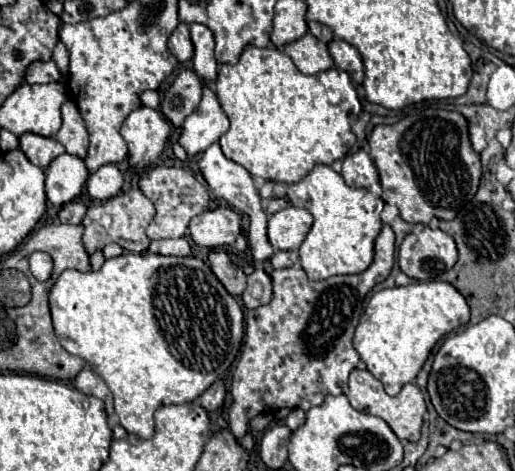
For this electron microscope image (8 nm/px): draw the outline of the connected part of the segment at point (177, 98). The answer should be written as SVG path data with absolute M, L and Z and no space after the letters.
M180 68L174 82L166 88L160 110L174 124L182 126L184 118L190 116L202 98L202 80L188 68Z

